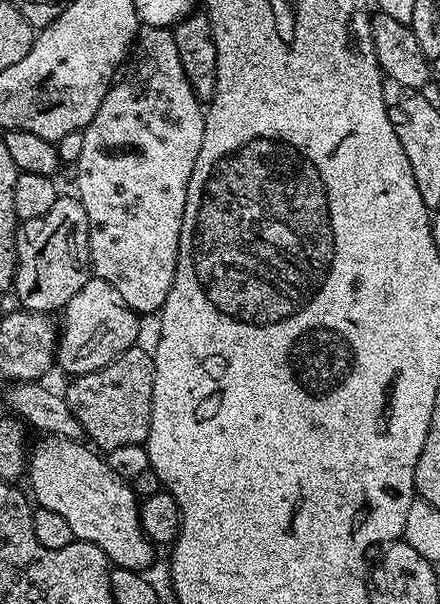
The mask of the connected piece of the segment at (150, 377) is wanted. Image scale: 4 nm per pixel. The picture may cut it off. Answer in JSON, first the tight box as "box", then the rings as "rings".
{"box":[63,347,156,451],"rings":[[[141,347],[122,351],[106,367],[98,371],[73,376],[63,396],[70,410],[84,428],[84,437],[97,450],[107,451],[114,447],[144,445],[150,431],[152,400],[154,399],[154,371],[156,363],[151,352]]]}

